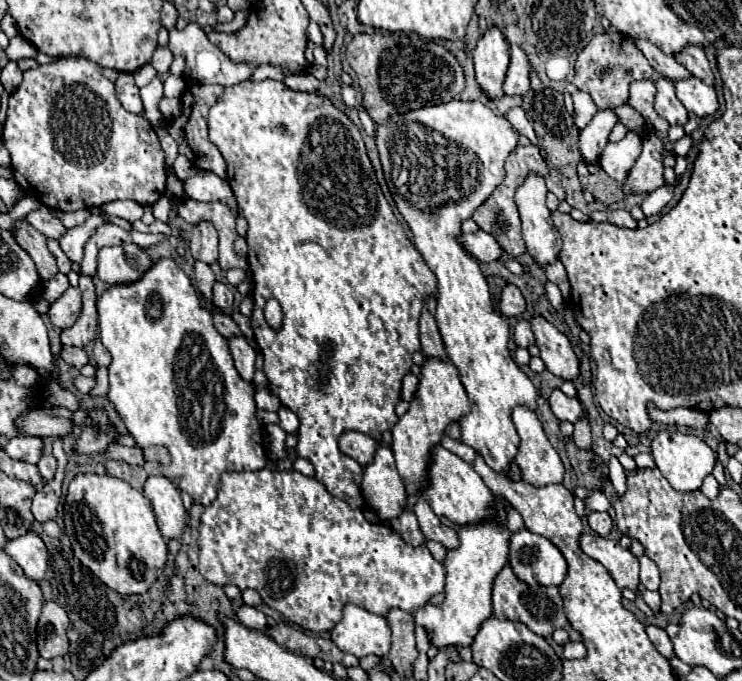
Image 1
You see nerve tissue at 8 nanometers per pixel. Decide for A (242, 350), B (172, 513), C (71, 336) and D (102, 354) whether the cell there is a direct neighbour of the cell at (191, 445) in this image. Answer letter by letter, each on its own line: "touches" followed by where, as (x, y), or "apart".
A: touches (236, 367)
B: touches (166, 477)
C: touches (97, 316)
D: touches (107, 349)

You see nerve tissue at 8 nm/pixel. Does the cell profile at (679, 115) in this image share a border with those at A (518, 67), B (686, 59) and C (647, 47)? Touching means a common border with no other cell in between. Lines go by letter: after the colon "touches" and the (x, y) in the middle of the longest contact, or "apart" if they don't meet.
A: apart
B: apart
C: touches (667, 77)

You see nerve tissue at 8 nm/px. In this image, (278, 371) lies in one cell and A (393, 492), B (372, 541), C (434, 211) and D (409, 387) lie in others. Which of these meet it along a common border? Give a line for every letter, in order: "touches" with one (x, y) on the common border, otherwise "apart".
A: touches (360, 488)
B: touches (336, 496)
C: touches (427, 265)
D: touches (401, 384)

